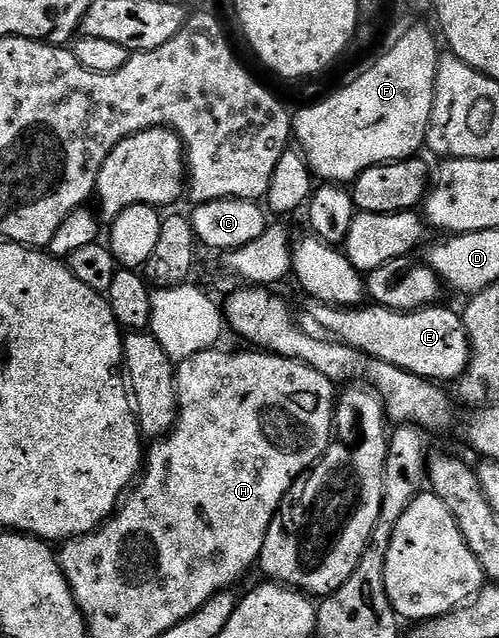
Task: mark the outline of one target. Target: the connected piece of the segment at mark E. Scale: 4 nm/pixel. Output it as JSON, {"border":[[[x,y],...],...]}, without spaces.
{"border":[[[362,304],[357,308],[345,306],[311,305],[310,318],[319,326],[323,335],[333,341],[345,342],[347,346],[356,348],[369,358],[384,360],[384,364],[396,364],[404,372],[412,372],[421,378],[428,378],[435,384],[453,383],[461,378],[470,361],[470,342],[466,338],[466,329],[462,323],[462,315],[456,309],[449,310],[443,304],[424,306],[421,310],[389,310],[377,304]]]}

